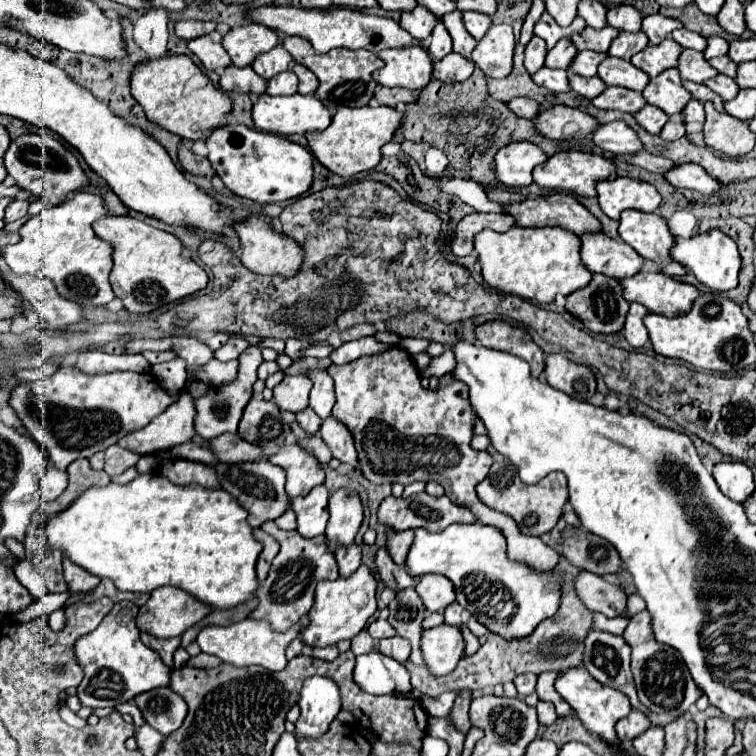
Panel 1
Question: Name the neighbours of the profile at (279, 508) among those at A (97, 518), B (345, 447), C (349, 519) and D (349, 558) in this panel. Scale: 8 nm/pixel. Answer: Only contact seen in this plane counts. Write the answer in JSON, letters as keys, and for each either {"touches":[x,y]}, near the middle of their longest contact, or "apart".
{"A":{"touches":[240,505]},"B":"apart","C":"apart","D":"apart"}

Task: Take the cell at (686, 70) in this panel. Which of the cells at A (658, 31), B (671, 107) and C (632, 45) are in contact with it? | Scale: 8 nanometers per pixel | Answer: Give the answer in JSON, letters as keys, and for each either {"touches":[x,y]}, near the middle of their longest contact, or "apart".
{"A":"apart","B":{"touches":[679,74]},"C":"apart"}

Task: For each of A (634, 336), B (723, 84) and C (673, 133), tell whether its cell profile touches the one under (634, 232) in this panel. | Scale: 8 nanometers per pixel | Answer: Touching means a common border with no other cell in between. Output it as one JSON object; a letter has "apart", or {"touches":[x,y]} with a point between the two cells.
{"A":"apart","B":"apart","C":"apart"}

